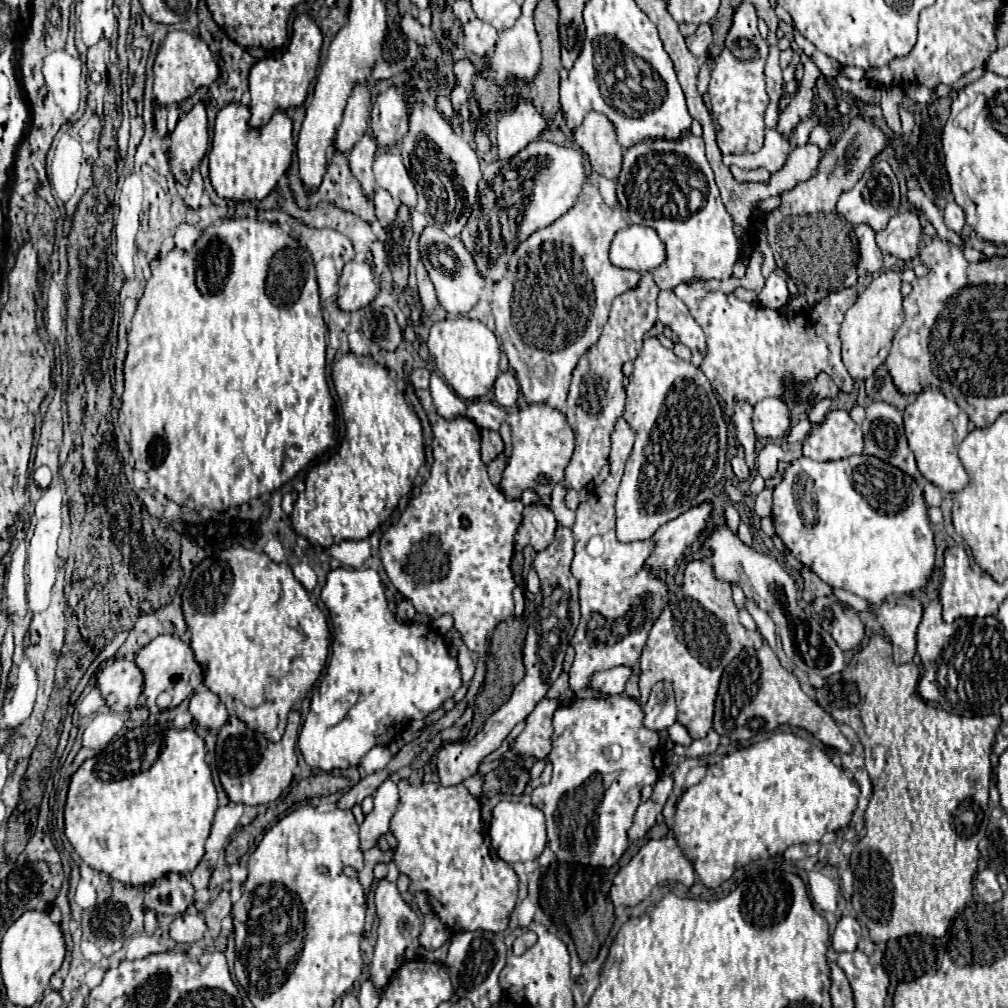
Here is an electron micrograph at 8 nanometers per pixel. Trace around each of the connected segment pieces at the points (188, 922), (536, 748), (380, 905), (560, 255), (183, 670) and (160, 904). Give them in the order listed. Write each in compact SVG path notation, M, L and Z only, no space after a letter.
M202 913L178 916L170 924L170 936L176 942L196 942L204 936L206 922Z
M542 698L528 714L524 730L512 740L510 750L520 758L544 760L552 748L552 714L562 704L560 698Z
M382 880L376 888L376 912L380 918L380 926L378 926L378 940L374 946L374 958L370 964L370 980L374 984L374 988L378 988L380 996L384 994L388 980L392 978L392 974L396 972L396 958L404 954L404 950L408 948L408 944L412 944L416 940L416 936L420 934L420 920L416 916L416 912L400 898L400 892L396 890L396 884Z
M586 182L576 206L572 206L550 226L536 230L532 236L528 236L528 240L518 244L516 252L510 256L504 280L494 284L492 312L496 318L496 332L502 338L502 348L528 404L546 402L552 408L564 412L572 372L584 352L592 348L592 344L596 344L596 340L600 338L614 298L622 292L628 292L628 288L634 288L640 282L638 272L616 268L608 260L612 236L616 236L616 232L620 228L626 228L628 224L630 222L626 220L626 216L620 210L606 206L600 190L594 184Z
M162 634L162 636L154 638L148 646L144 646L138 652L136 664L144 672L144 696L146 696L146 706L152 712L158 712L156 696L160 692L170 692L174 696L172 706L178 706L184 698L192 696L194 690L204 682L204 668L194 660L192 648L186 642L182 642L180 638L174 638L168 634Z
M168 874L146 888L144 906L162 914L184 914L194 902L194 886L182 874Z

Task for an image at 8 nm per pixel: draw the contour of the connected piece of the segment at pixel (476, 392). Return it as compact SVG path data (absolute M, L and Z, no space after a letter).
M444 318L434 322L428 336L428 348L436 360L438 372L460 398L480 400L492 390L492 384L498 376L500 348L494 332L488 330L482 322L470 318Z

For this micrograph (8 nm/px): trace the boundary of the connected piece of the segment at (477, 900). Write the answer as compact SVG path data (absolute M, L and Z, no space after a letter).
M408 780L398 782L400 806L390 820L390 830L398 838L398 850L394 862L402 874L410 878L410 894L424 892L430 908L440 916L440 922L454 932L462 930L488 930L504 932L510 922L510 914L518 900L518 876L514 868L490 854L484 842L482 818L478 800L462 786L442 786L438 782L412 786Z

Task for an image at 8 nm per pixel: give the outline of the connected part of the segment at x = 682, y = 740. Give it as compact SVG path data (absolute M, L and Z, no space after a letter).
M674 722L674 724L668 728L668 734L670 734L670 738L672 738L676 744L682 744L682 746L690 746L690 744L692 744L692 736L688 734L688 728L684 728L684 724L680 724L680 722Z

